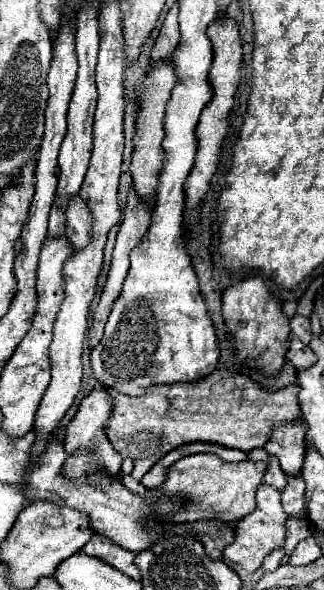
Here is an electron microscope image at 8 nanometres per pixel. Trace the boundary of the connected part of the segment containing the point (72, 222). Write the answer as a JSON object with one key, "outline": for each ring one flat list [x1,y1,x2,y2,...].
{"outline":[[74,197,66,205,66,235,68,241,76,247,82,249,90,243,90,229,92,229,92,215,88,211,88,205,82,197]]}

